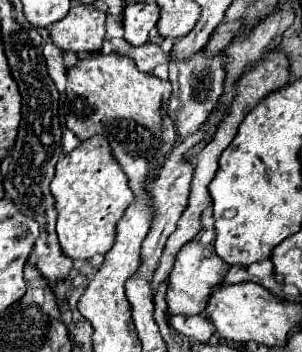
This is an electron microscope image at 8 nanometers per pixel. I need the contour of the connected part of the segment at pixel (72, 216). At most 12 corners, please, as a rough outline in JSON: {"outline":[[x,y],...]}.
{"outline":[[106,137],[56,165],[50,191],[64,255],[114,245],[134,201]]}

